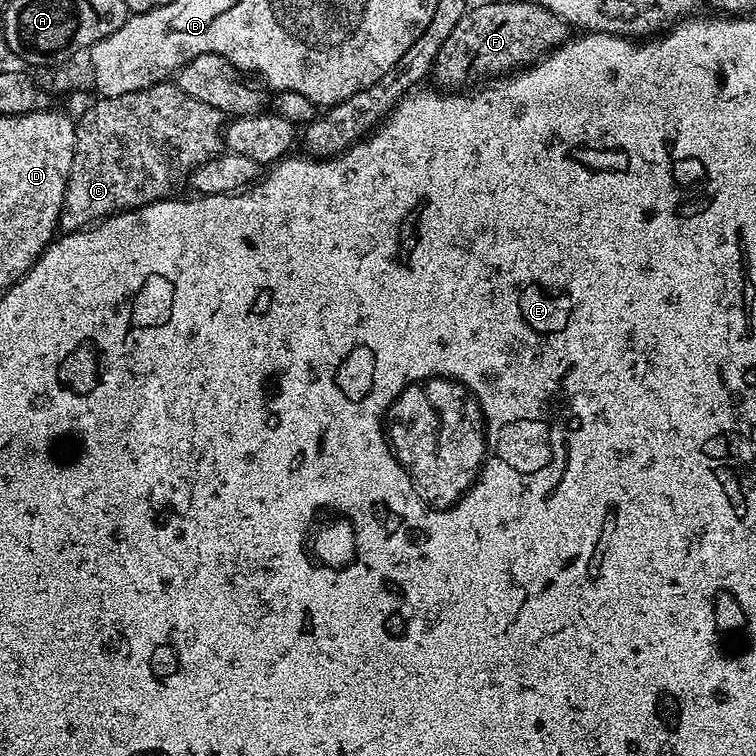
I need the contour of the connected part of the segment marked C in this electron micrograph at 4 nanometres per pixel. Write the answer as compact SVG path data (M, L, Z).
M175 82L97 101L83 109L84 117L76 125L74 162L58 225L61 233L79 232L117 212L171 197L176 180L183 181L193 168L222 152L224 113L190 98Z

